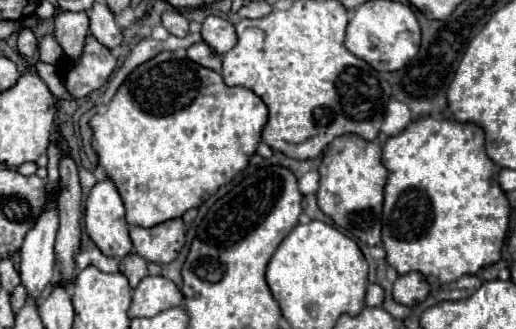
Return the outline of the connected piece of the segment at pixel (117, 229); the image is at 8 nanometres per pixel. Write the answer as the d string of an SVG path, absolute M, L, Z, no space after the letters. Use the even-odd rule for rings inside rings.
M104 179L94 185L86 199L86 213L84 213L84 223L86 223L86 233L94 241L94 245L106 253L106 257L122 259L128 253L132 253L132 241L128 235L128 223L124 219L124 203L110 179Z

